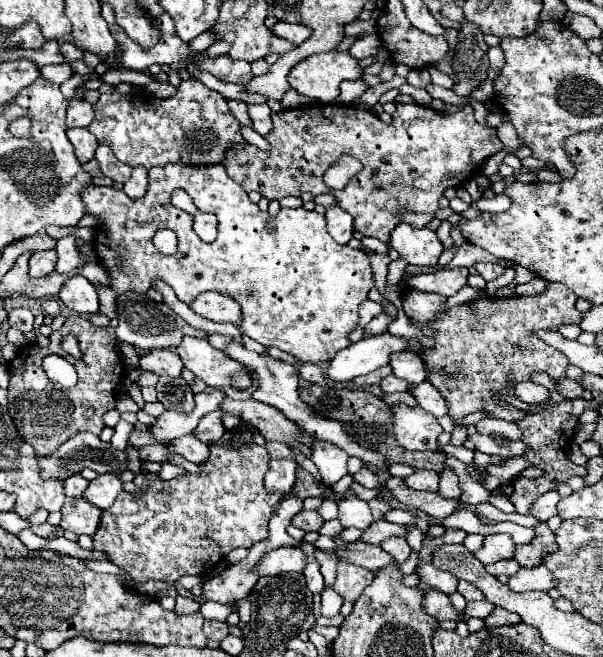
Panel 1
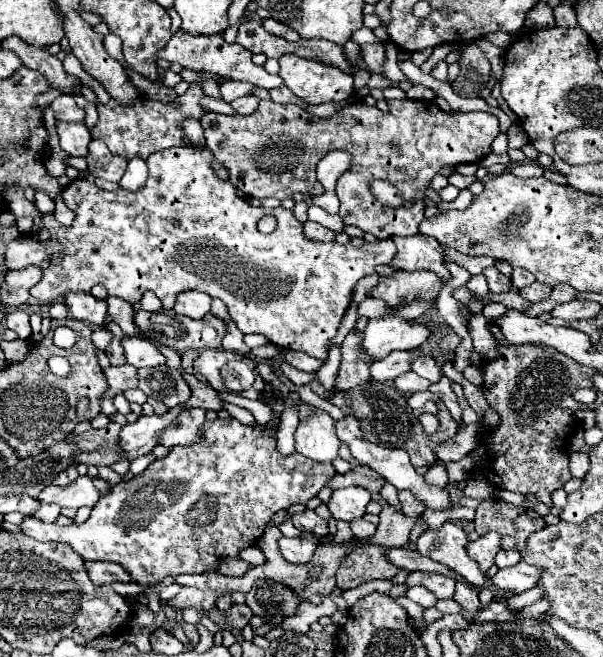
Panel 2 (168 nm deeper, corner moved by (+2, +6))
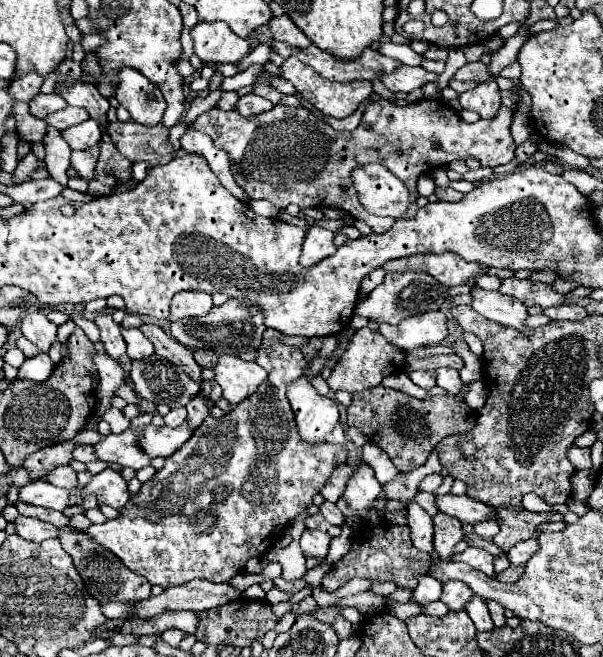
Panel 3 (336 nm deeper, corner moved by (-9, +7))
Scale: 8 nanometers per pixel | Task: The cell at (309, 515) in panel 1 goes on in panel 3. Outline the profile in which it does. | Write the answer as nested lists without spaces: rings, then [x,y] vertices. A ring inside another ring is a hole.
[[[317,512],[317,514],[309,516],[309,518],[305,520],[305,526],[307,526],[309,530],[323,530],[323,532],[327,532],[329,536],[339,536],[339,532],[341,532],[341,528],[339,528],[339,526],[329,524],[329,522],[323,518],[323,514],[321,514],[321,512]]]

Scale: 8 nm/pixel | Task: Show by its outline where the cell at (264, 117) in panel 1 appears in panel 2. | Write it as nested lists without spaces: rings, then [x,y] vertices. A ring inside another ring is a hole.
[[[244,95],[244,97],[236,99],[236,101],[232,101],[230,105],[240,115],[252,115],[256,111],[256,107],[258,107],[258,99],[254,95]]]

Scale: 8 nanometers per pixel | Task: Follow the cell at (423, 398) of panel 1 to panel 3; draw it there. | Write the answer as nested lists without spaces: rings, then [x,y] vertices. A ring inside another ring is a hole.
[[[415,370],[415,372],[409,374],[409,378],[411,378],[417,386],[427,388],[427,390],[431,390],[431,388],[435,386],[435,372],[433,372],[433,370]]]

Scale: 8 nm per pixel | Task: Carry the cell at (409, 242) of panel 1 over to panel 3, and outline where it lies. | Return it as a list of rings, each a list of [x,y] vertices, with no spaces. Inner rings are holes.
[[[443,252],[443,254],[415,254],[407,258],[395,258],[389,260],[383,266],[387,272],[427,272],[433,278],[437,278],[443,286],[459,286],[459,284],[471,284],[475,276],[485,274],[487,268],[475,262],[467,262],[459,258],[455,252]]]

